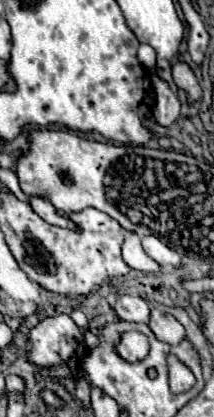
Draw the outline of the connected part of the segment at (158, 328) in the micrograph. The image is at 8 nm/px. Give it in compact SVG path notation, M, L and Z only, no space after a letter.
M155 306L151 308L149 328L161 342L167 342L167 344L179 344L185 338L185 328L177 322L177 318Z

